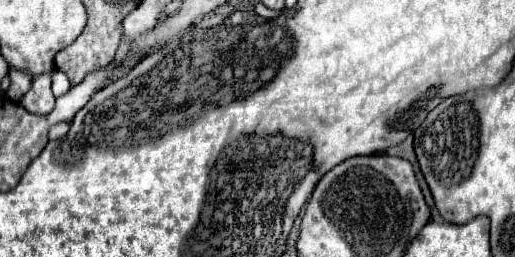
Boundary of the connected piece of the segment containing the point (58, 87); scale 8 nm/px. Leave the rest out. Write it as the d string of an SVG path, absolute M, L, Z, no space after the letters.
M54 69L54 71L52 71L52 91L54 91L54 95L60 97L60 95L64 95L70 87L72 87L72 85L70 85L68 77L66 77L62 71Z

